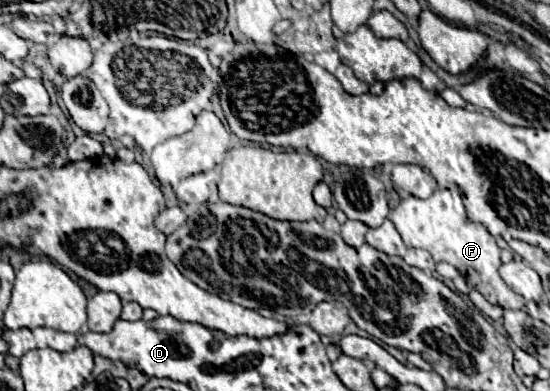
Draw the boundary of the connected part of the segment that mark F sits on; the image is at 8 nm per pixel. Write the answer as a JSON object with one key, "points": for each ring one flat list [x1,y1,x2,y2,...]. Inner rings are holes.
{"points":[[438,189,428,199,418,197,404,197,396,209,390,213,392,223,396,225,398,233,402,235,406,247,420,247,426,249,434,261,446,261,454,265,468,281,468,285,480,291,492,305,500,305,504,309,524,309,526,301,516,295,498,275,500,267,500,247,490,231,480,223,468,223,462,201,448,191]]}

